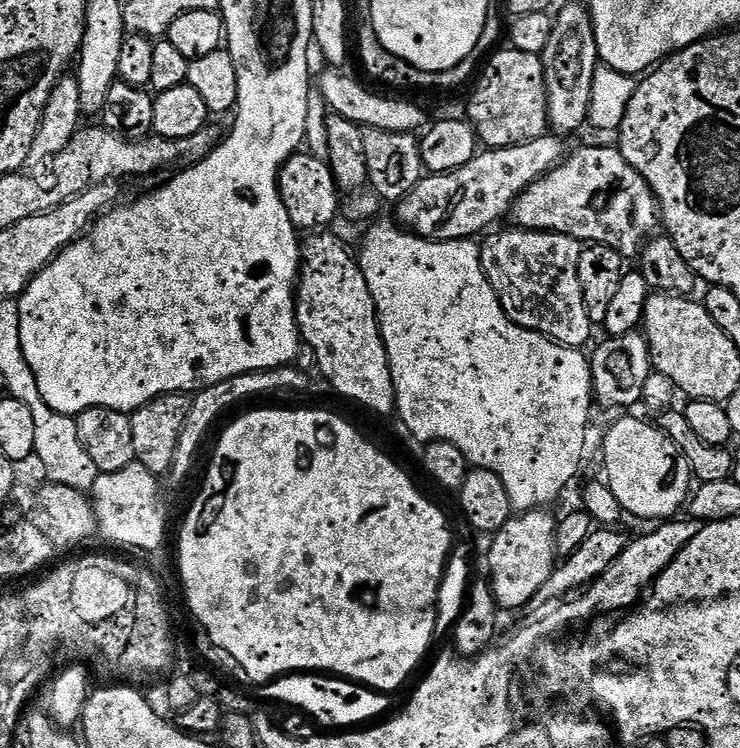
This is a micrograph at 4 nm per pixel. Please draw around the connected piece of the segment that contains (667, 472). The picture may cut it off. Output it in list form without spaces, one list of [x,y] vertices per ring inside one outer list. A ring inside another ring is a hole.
[[[624,414],[620,421],[604,436],[604,468],[608,471],[606,483],[610,490],[614,490],[614,498],[624,508],[629,517],[641,516],[644,520],[656,520],[664,522],[675,517],[676,511],[685,507],[690,493],[694,488],[692,467],[686,462],[686,458],[674,446],[674,442],[661,432],[655,423],[647,424],[644,420],[635,420],[632,414]]]

